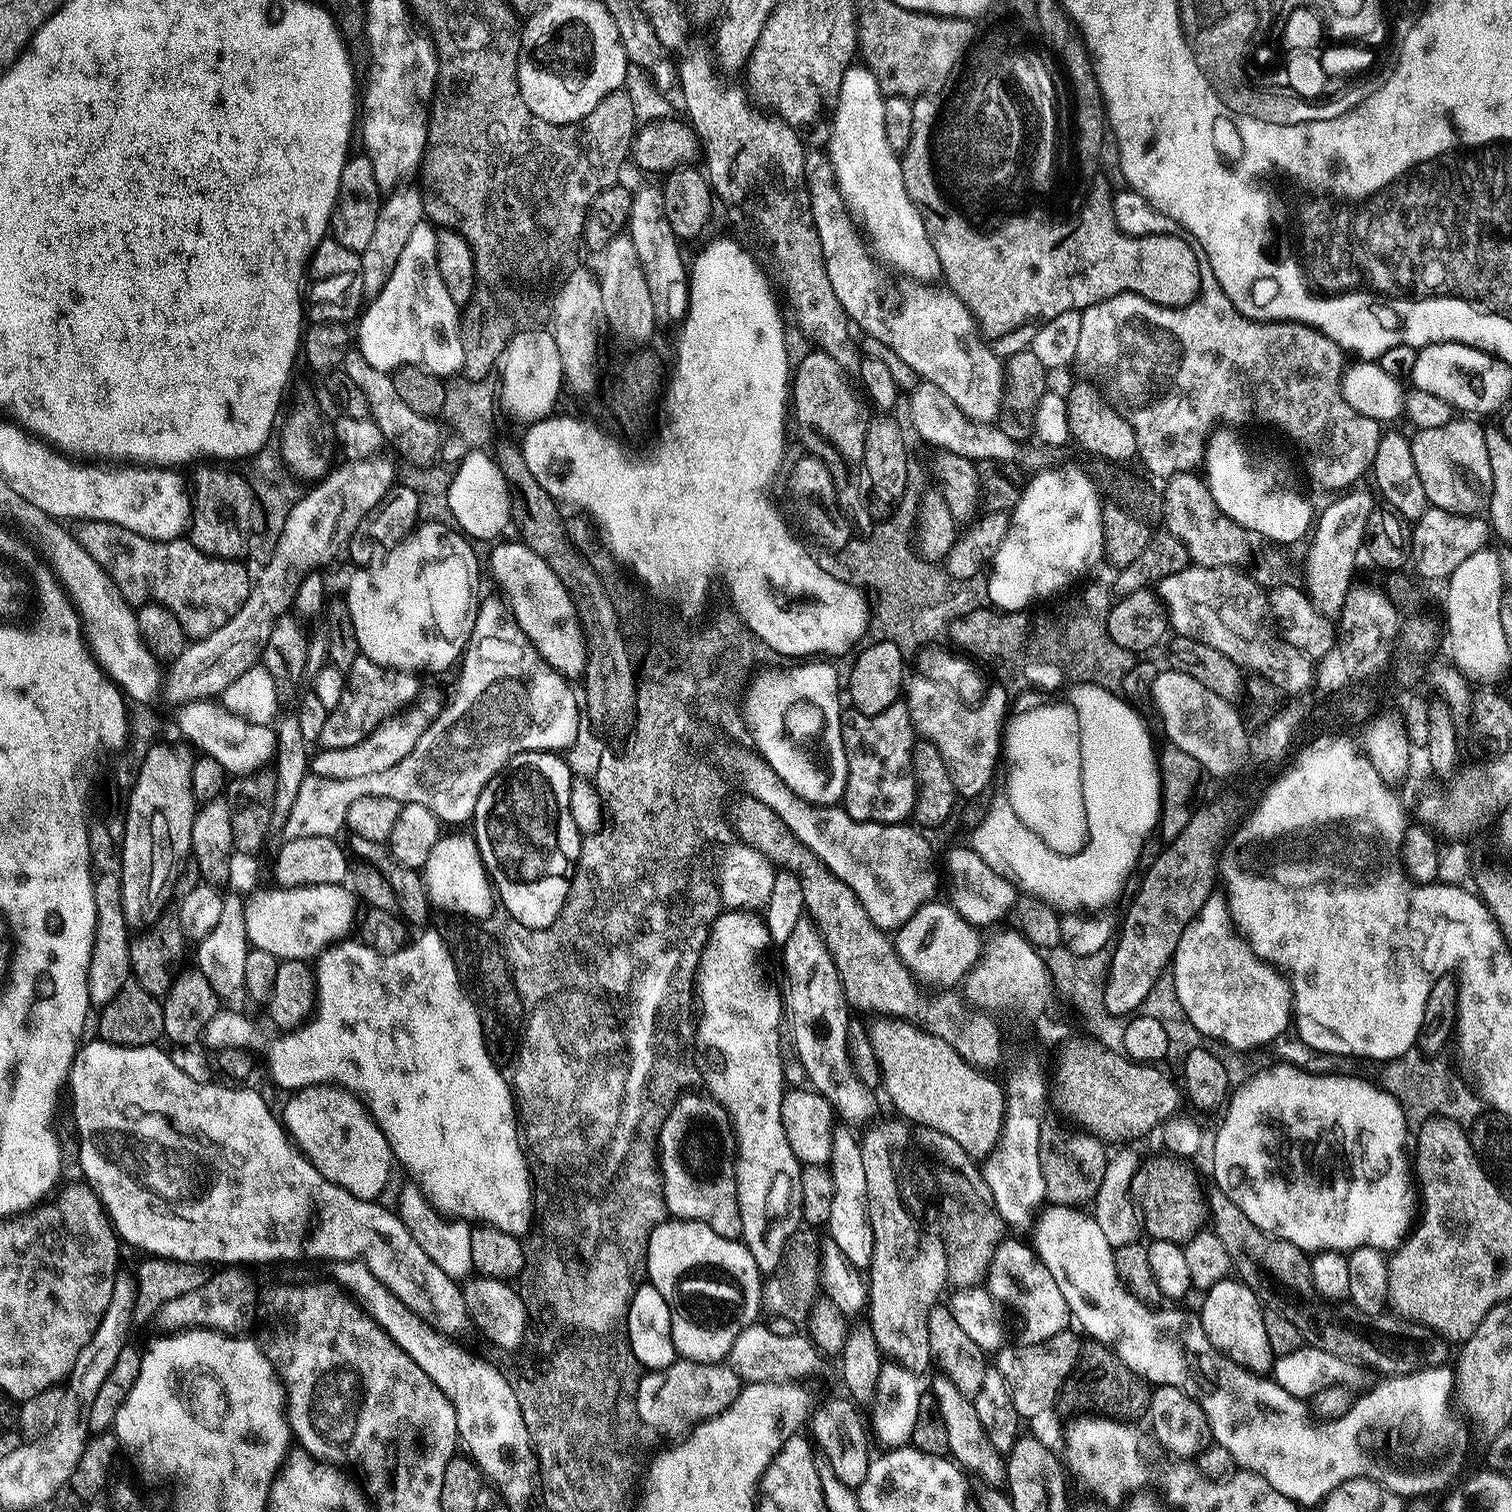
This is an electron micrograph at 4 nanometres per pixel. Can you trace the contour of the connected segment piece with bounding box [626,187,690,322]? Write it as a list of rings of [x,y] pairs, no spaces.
[[[659,187],[644,188],[632,198],[632,209],[628,219],[627,235],[638,250],[640,265],[646,282],[650,286],[650,298],[656,307],[657,317],[669,316],[676,322],[683,321],[688,310],[688,286],[690,272],[680,253],[681,241],[674,234],[664,213],[664,194]]]

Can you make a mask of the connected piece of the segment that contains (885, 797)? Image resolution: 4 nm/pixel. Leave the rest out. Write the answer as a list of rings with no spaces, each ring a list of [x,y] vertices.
[[[904,702],[892,704],[873,716],[867,716],[855,710],[843,717],[840,729],[844,735],[846,750],[846,786],[842,797],[842,807],[850,814],[850,818],[864,820],[867,824],[902,824],[912,815],[912,807],[916,802],[916,779],[912,771],[912,746],[914,729],[908,713],[908,705]]]

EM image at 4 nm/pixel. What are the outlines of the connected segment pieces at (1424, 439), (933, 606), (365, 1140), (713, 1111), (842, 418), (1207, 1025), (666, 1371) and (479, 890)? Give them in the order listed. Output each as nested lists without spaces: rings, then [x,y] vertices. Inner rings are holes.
[[[1453,418],[1442,426],[1419,429],[1417,436],[1411,437],[1414,466],[1418,466],[1422,490],[1426,490],[1426,498],[1433,508],[1476,514],[1488,507],[1492,493],[1490,454],[1486,454],[1484,428],[1472,420],[1475,419]]]
[[[894,514],[888,519],[879,521],[866,538],[853,537],[848,540],[846,546],[837,551],[834,565],[830,570],[840,580],[857,581],[864,586],[868,583],[877,592],[878,599],[873,599],[872,619],[869,621],[868,630],[864,632],[861,643],[869,645],[881,639],[894,642],[906,658],[915,657],[918,650],[929,642],[935,641],[939,633],[945,631],[946,625],[954,620],[962,609],[973,609],[976,602],[970,598],[983,597],[984,588],[979,577],[972,580],[954,580],[946,577],[945,571],[931,561],[923,560],[911,546],[911,532],[914,528],[914,520],[911,515],[900,516]]]
[[[312,1084],[289,1096],[292,1097],[284,1104],[282,1123],[318,1174],[360,1200],[379,1201],[388,1184],[392,1164],[394,1168],[394,1157],[392,1147],[360,1097],[347,1088],[330,1084]]]
[[[689,1094],[681,1095],[680,1099],[676,1101],[676,1104],[670,1110],[670,1114],[662,1130],[660,1131],[660,1142],[658,1145],[658,1159],[660,1162],[660,1170],[662,1173],[662,1179],[664,1182],[664,1201],[668,1203],[669,1213],[673,1217],[681,1220],[697,1220],[702,1222],[706,1226],[710,1226],[710,1230],[714,1230],[714,1234],[722,1234],[722,1238],[730,1238],[731,1240],[740,1240],[742,1236],[742,1214],[738,1210],[738,1198],[736,1197],[736,1177],[734,1175],[733,1165],[724,1157],[724,1152],[720,1149],[720,1144],[716,1141],[716,1132],[708,1124],[718,1124],[723,1122],[724,1114],[720,1106],[710,1098],[705,1098],[703,1095],[700,1096],[688,1096]]]
[[[811,350],[800,360],[800,365],[795,365],[790,376],[790,416],[796,419],[796,432],[800,440],[805,444],[811,455],[817,456],[830,471],[832,481],[836,487],[836,501],[844,515],[857,529],[871,529],[874,517],[868,513],[868,502],[866,499],[865,474],[862,467],[864,462],[864,439],[866,438],[866,415],[860,409],[860,400],[852,393],[852,388],[847,384],[845,373],[840,371],[838,362],[830,358],[830,354],[819,350]]]
[[[1223,895],[1209,896],[1178,942],[1170,965],[1172,985],[1201,1037],[1221,1040],[1232,1048],[1256,1048],[1276,1039],[1287,1024],[1289,1027],[1294,1012],[1292,989],[1235,931],[1229,901]]]
[[[677,1358],[670,1366],[649,1371],[639,1377],[636,1405],[638,1406],[641,1425],[648,1427],[649,1424],[654,1431],[661,1432],[664,1436],[683,1437],[685,1434],[691,1433],[697,1425],[723,1414],[732,1405],[734,1398],[738,1398],[741,1387],[740,1375],[728,1367],[727,1363],[703,1364],[702,1362]]]
[[[441,835],[422,867],[424,884],[428,887],[428,898],[448,914],[459,914],[477,922],[487,921],[494,911],[494,889],[488,879],[488,872],[480,857],[475,839],[468,836]]]

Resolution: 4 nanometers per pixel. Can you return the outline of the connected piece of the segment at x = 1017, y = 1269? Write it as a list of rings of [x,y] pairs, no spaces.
[[[1005,1238],[1000,1241],[996,1256],[988,1267],[986,1291],[989,1297],[997,1296],[998,1299],[1004,1300],[1007,1296],[1014,1295],[1016,1288],[1022,1295],[1028,1296],[1028,1300],[1020,1300],[1016,1304],[1021,1318],[1024,1319],[1023,1343],[1046,1342],[1046,1338],[1054,1338],[1054,1334],[1065,1331],[1069,1327],[1073,1319],[1070,1306],[1066,1304],[1066,1299],[1058,1290],[1057,1283],[1051,1278],[1049,1270],[1040,1257],[1033,1253],[1033,1245]]]

